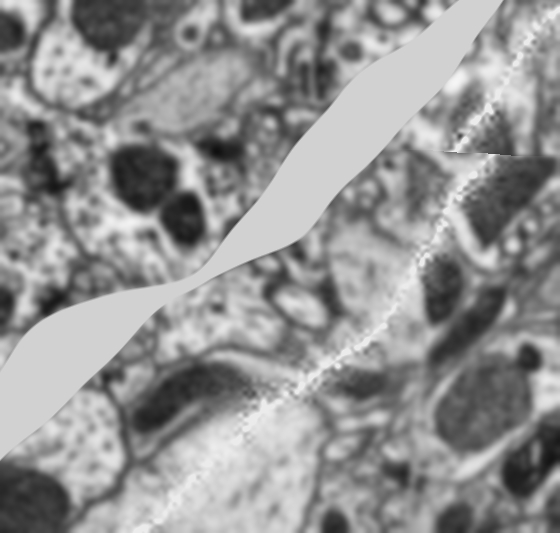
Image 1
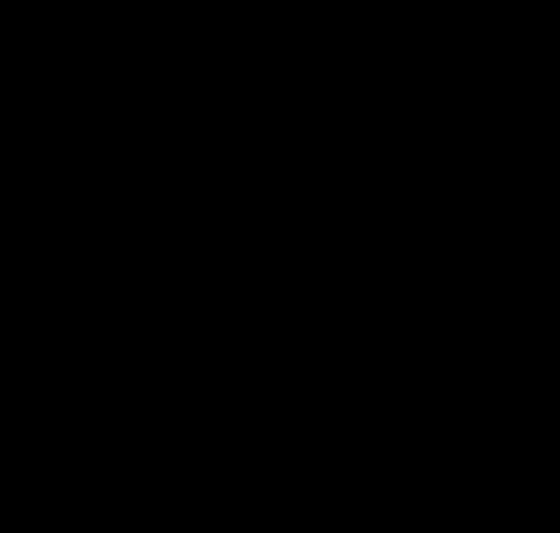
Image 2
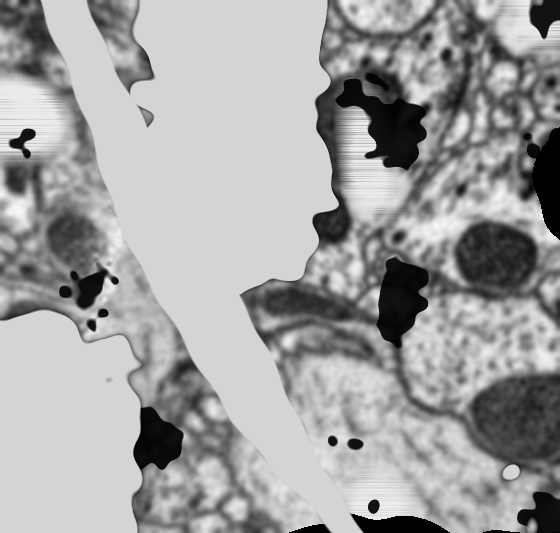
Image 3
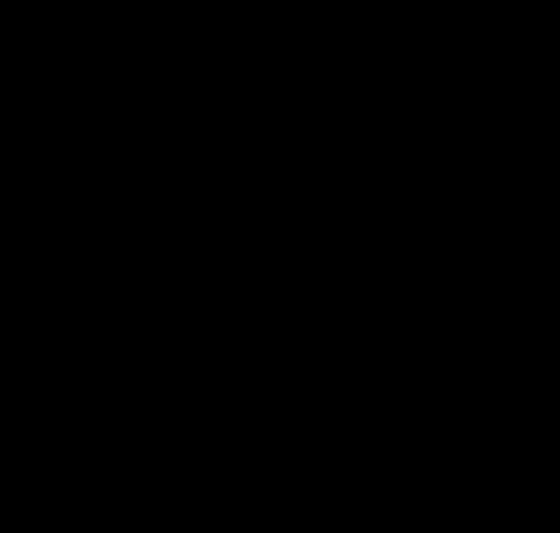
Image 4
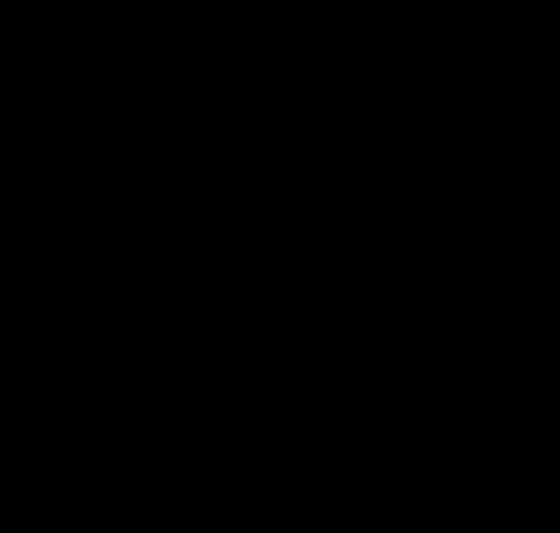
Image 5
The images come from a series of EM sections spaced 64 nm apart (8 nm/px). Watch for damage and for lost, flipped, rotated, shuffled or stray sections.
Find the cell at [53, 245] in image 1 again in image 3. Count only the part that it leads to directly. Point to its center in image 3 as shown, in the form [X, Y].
[492, 233]

